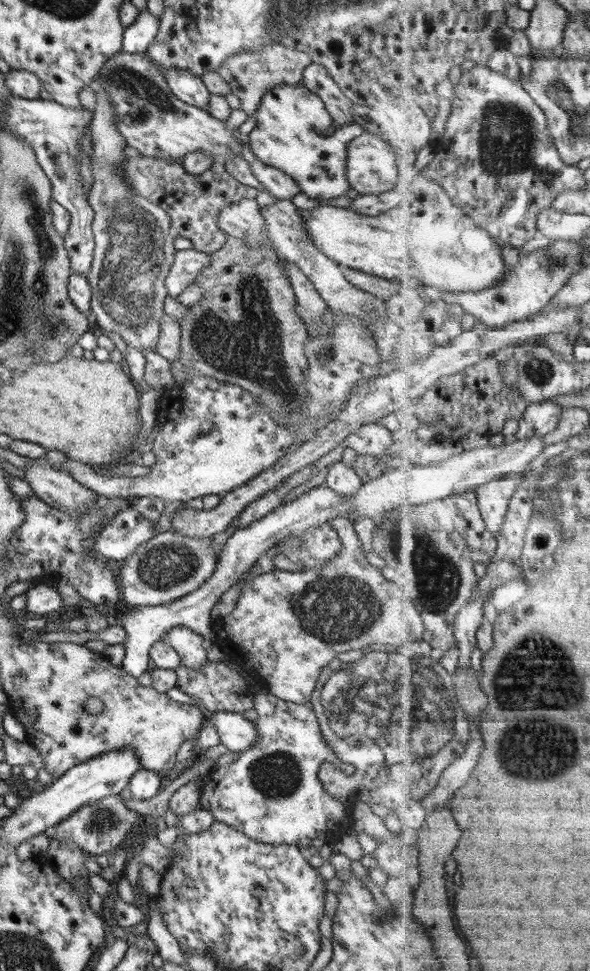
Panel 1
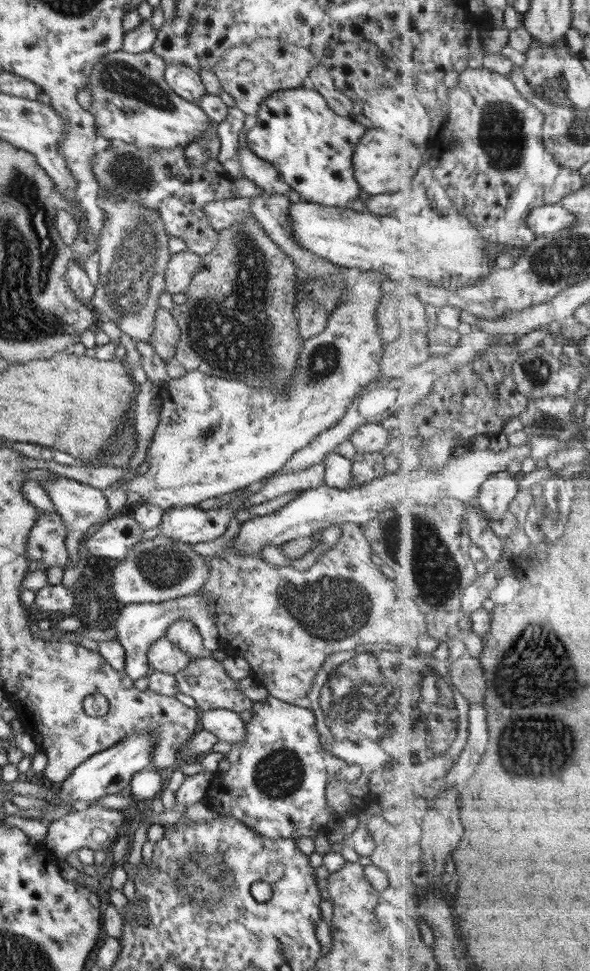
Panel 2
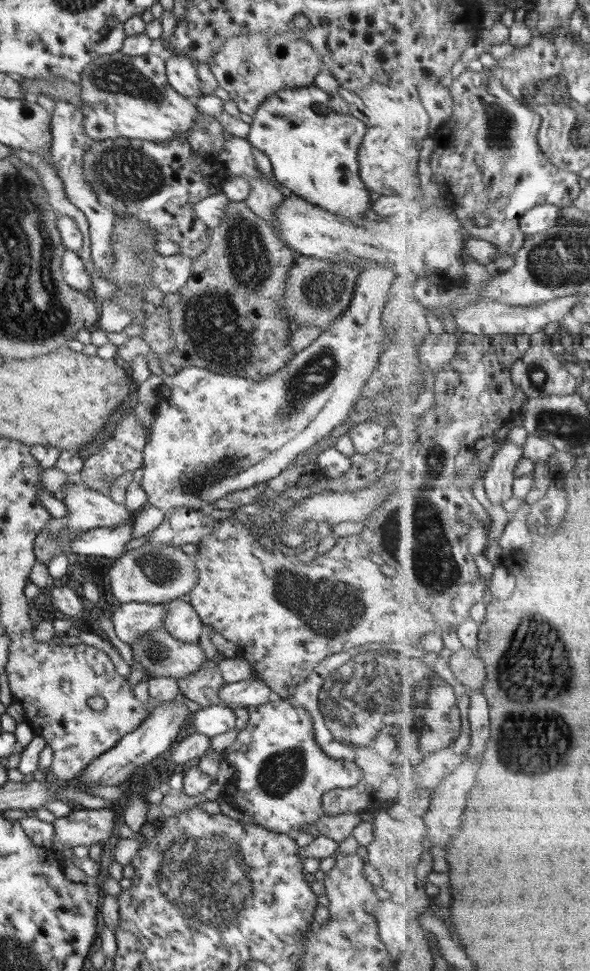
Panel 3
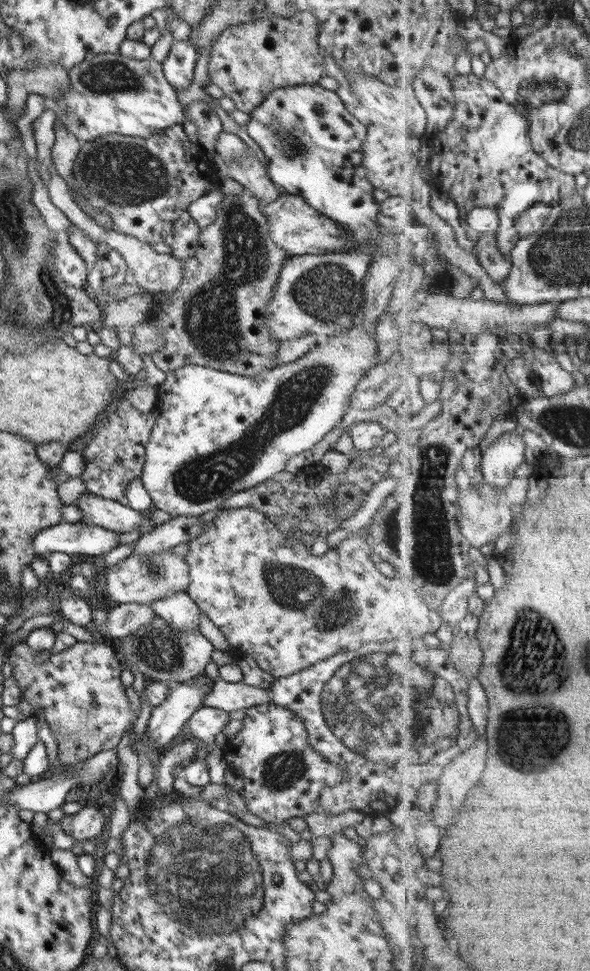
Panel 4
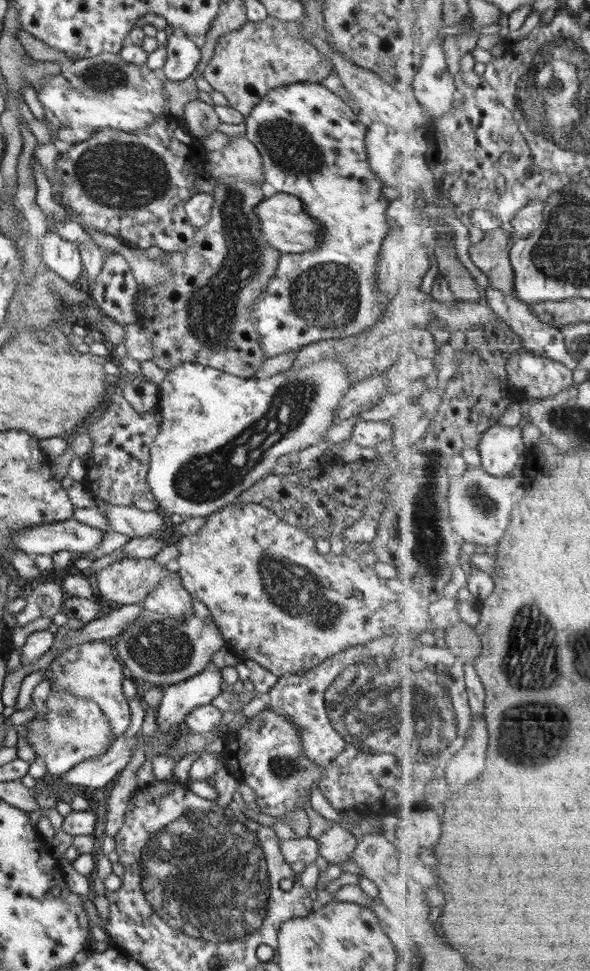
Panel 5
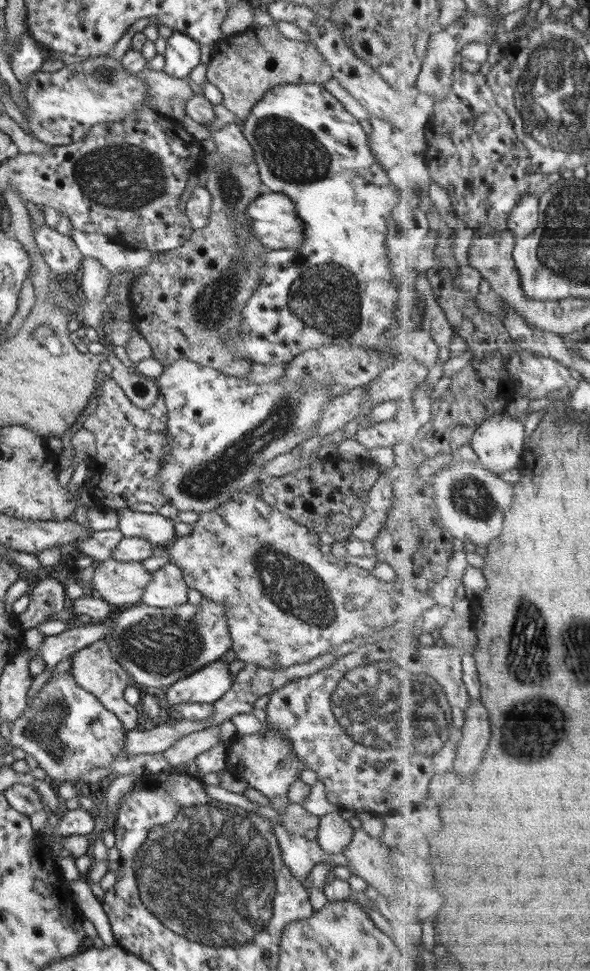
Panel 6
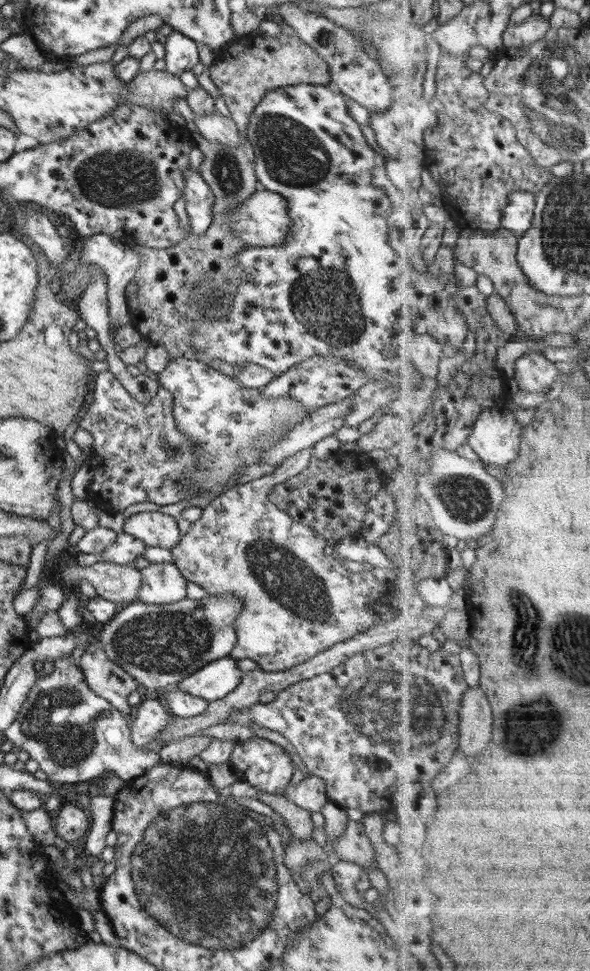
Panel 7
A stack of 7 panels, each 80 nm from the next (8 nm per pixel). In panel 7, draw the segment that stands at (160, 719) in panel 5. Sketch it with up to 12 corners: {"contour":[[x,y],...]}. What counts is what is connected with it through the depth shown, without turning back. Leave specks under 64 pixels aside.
{"contour":[[214,660],[172,687],[206,701],[241,682],[236,661]]}

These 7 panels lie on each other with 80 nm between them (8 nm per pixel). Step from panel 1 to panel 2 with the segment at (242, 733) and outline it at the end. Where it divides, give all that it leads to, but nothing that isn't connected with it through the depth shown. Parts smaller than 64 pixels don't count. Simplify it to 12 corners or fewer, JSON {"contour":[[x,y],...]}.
{"contour":[[225,708],[199,711],[199,730],[233,745],[246,723]]}

